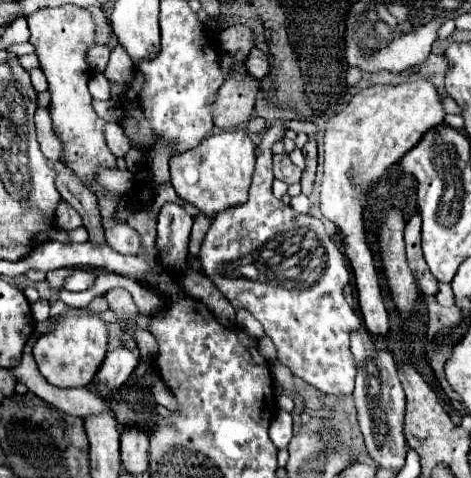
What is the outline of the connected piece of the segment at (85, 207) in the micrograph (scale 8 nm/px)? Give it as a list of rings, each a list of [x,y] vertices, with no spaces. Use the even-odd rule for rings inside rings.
[[[50,162],[50,166],[56,174],[56,188],[58,188],[62,200],[66,200],[82,216],[84,228],[88,230],[88,242],[102,246],[104,244],[104,228],[100,222],[96,196],[62,162],[58,162],[58,164]]]

